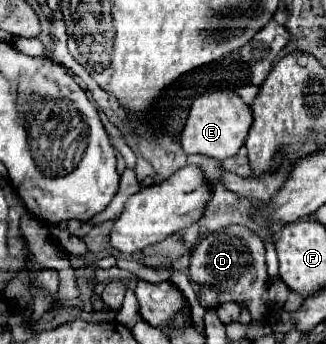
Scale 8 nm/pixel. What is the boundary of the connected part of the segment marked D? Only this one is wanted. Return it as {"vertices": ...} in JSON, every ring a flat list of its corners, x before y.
{"vertices":[[230,225,204,241,190,255,190,279,200,287,218,289,218,303,242,303,248,307,254,321,264,321,270,313,268,303,268,271,266,247,262,239,242,225]]}

